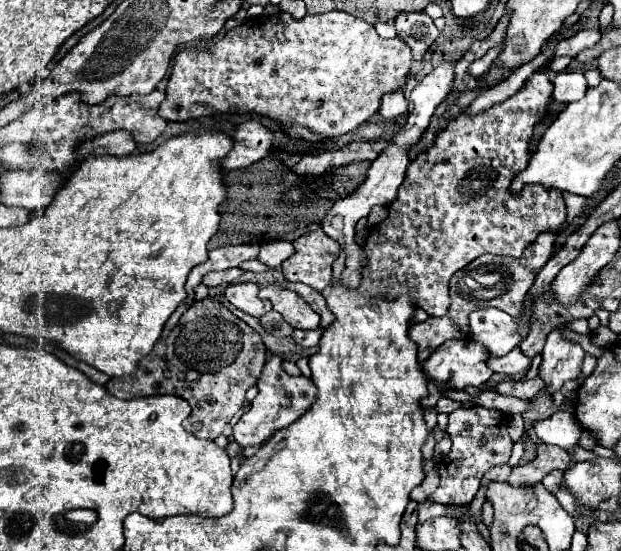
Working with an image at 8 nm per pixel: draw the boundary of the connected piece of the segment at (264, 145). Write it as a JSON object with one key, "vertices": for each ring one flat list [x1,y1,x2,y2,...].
{"vertices":[[249,119,237,127,237,133,233,135,235,147,229,151,229,155,221,161,223,169,239,169,249,167,251,163,267,157,273,149,273,137,275,133,267,129,257,119]]}

